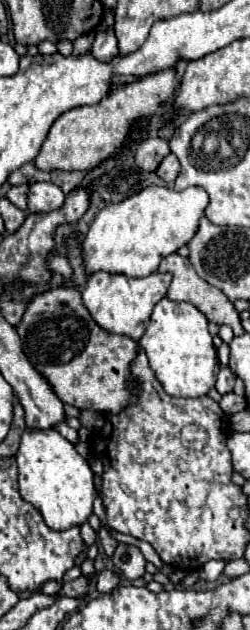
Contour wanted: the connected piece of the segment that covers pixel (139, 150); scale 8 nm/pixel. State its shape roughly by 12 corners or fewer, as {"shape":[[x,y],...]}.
{"shape":[[163,137],[143,139],[135,149],[135,163],[155,171],[169,155]]}

